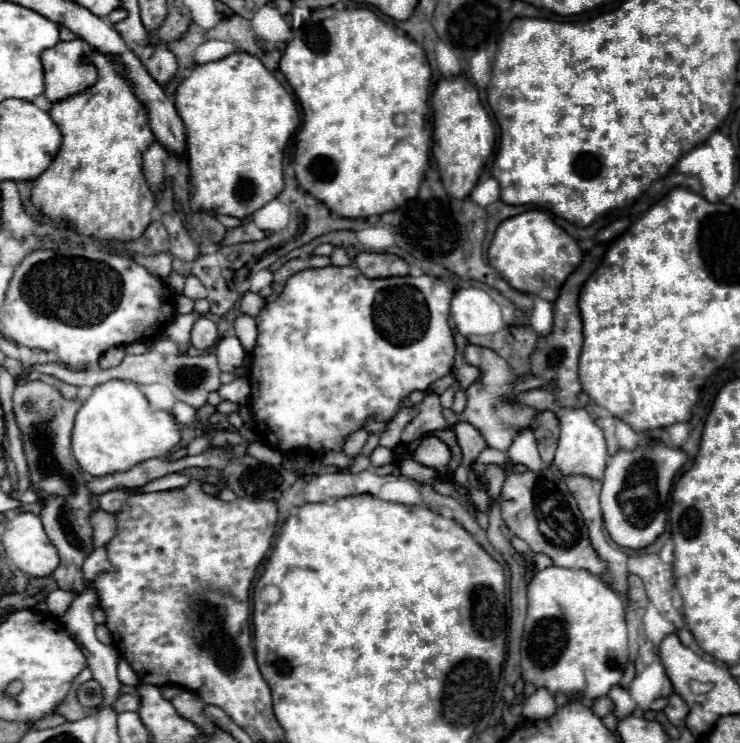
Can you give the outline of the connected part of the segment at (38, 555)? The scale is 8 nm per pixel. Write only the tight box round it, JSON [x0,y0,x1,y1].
[2,512,60,576]

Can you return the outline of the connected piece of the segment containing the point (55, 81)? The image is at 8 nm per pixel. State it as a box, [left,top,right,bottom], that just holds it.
[42,40,96,102]

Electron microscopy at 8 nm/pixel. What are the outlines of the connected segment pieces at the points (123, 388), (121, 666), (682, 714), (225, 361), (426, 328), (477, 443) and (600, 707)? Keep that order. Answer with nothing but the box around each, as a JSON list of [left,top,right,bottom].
[[72,380,180,476],[118,656,140,686],[664,694,690,726],[216,336,246,372],[250,266,454,454],[456,422,486,470],[592,696,612,718]]

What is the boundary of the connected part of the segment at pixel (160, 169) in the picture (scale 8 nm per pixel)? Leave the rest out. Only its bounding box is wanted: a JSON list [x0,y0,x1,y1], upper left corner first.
[144,142,166,194]

